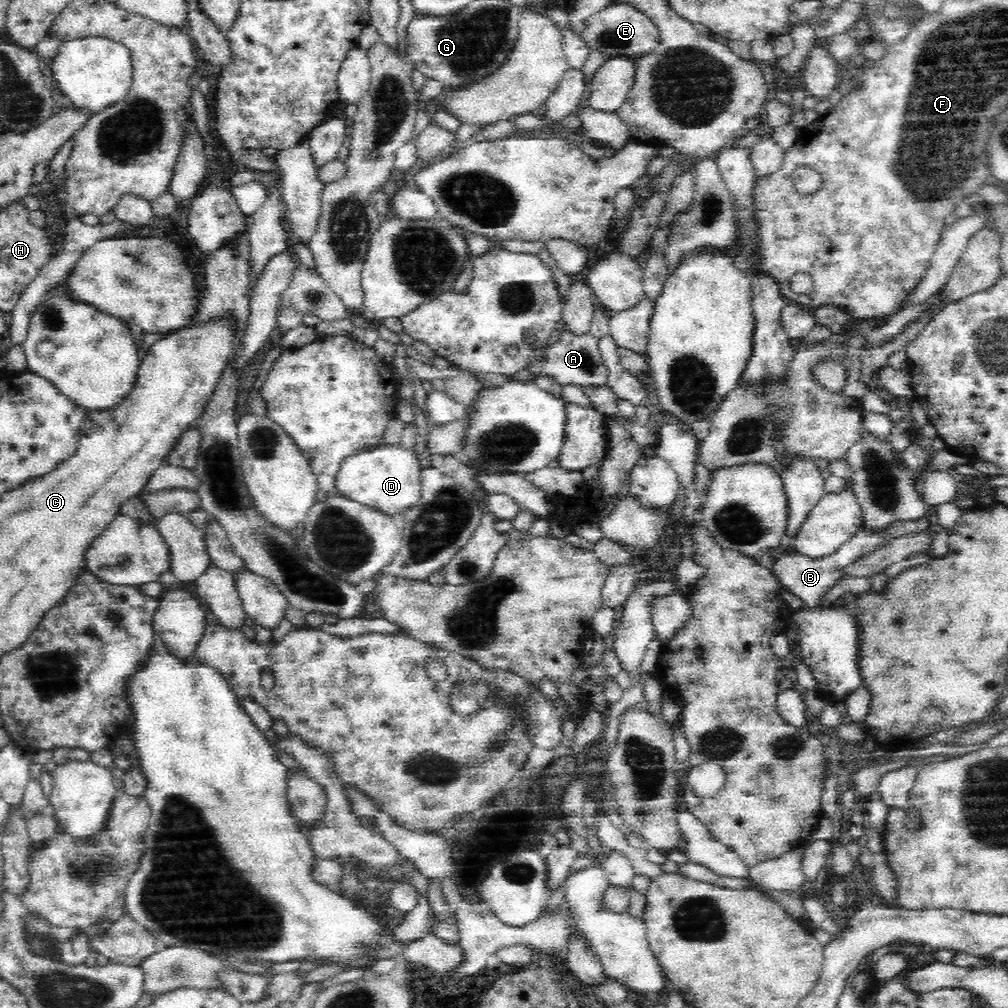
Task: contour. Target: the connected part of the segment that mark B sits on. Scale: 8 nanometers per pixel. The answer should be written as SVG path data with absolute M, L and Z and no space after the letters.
M860 529L856 534L846 540L842 546L838 546L833 554L824 557L810 557L804 554L789 554L775 560L772 566L774 576L783 584L784 590L791 592L802 600L802 609L815 609L822 596L826 594L843 577L843 573L850 564L871 554L874 549L884 544L884 537L876 535L866 529Z

